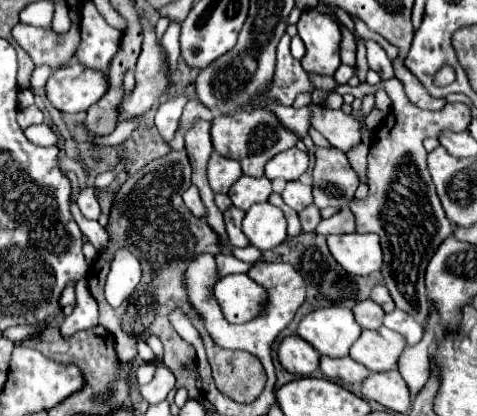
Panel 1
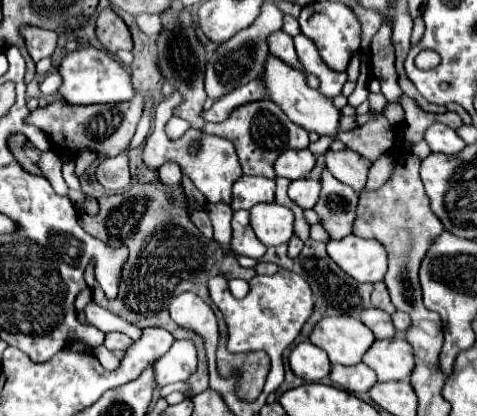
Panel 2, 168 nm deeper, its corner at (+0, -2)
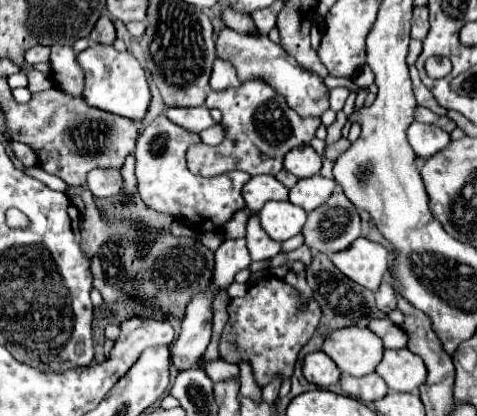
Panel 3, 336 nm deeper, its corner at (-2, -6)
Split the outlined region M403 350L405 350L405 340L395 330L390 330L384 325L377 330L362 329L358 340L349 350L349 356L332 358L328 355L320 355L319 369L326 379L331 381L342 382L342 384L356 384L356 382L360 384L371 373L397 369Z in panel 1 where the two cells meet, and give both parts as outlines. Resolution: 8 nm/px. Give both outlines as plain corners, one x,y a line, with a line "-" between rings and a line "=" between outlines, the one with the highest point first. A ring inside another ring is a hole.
383,325
377,330
362,329
358,340
352,344
349,355
366,366
371,373
385,372
397,369
403,350
403,336
=
320,355
319,369
326,379
342,382
342,384
356,384
356,382
360,384
371,374
366,366
350,358
350,355
341,358

